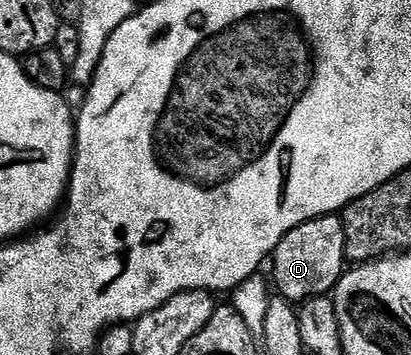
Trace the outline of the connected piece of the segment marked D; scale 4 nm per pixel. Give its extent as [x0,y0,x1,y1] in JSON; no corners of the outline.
[271,217,347,304]

